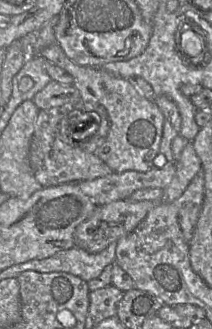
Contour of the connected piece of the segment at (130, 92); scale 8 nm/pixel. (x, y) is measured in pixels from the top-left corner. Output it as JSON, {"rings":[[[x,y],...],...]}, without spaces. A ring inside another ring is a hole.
{"rings":[[[57,43],[42,49],[39,56],[72,76],[72,85],[78,90],[82,102],[98,104],[107,111],[110,119],[109,133],[95,154],[112,172],[146,172],[153,167],[153,160],[158,154],[162,138],[164,117],[152,100],[146,99],[127,78],[111,74],[101,68],[74,63]]]}

